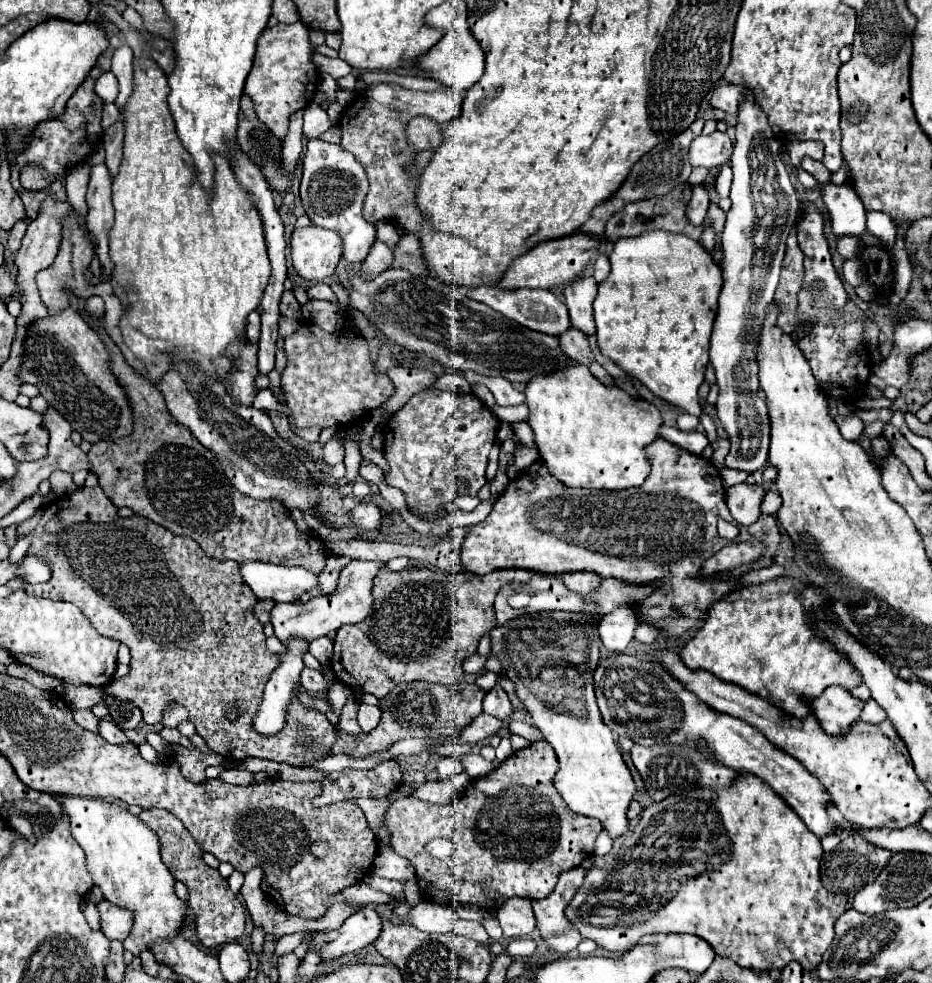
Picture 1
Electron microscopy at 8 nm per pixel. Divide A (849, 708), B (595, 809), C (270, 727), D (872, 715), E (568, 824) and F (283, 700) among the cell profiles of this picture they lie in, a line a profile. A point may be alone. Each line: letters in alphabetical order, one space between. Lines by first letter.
A
B
C F
D
E

